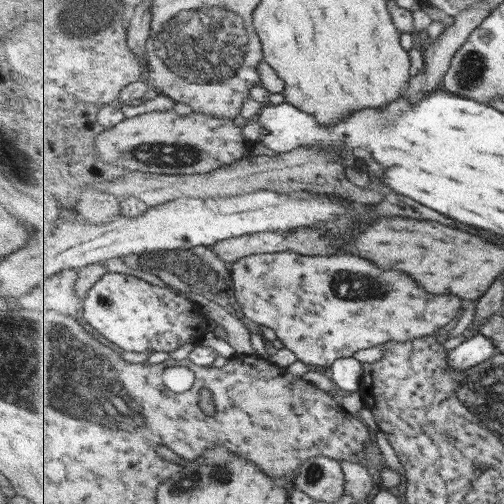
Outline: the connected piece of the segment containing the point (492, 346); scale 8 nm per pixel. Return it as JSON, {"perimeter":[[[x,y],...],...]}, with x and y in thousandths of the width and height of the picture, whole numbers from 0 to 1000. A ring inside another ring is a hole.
{"perimeter":[[[946,661],[942,667],[921,675],[911,687],[895,692],[889,712],[901,732],[921,736],[982,710],[990,700],[992,694],[976,671]]]}

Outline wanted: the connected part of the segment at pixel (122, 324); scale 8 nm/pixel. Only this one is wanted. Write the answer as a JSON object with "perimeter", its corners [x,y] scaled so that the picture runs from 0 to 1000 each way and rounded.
{"perimeter":[[[214,540],[161,601],[163,631],[206,671],[256,698],[339,698],[415,659],[417,637],[365,581],[315,569],[268,548]]]}

